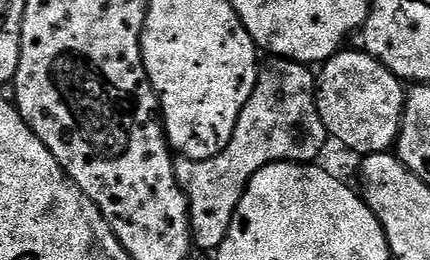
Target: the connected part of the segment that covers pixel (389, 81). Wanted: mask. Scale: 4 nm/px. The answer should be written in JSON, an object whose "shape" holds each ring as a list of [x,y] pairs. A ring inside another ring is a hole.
{"shape":[[[343,49],[321,64],[320,74],[316,79],[320,117],[326,126],[327,136],[333,142],[335,139],[336,142],[343,143],[348,150],[355,151],[358,157],[381,155],[389,152],[397,144],[408,91],[403,80],[397,79],[384,64],[373,59],[368,52],[361,49],[350,50]]]}

